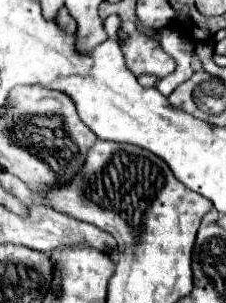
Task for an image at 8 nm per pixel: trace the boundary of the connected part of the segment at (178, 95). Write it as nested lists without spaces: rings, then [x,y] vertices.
[[[201,71],[201,73],[195,73],[189,81],[181,83],[181,85],[169,95],[171,105],[173,105],[173,107],[179,107],[179,109],[183,109],[183,111],[189,113],[189,99],[193,99],[193,91],[195,91],[195,87],[199,85],[199,81],[205,81],[207,77],[209,77],[209,75],[207,75],[205,71]]]

